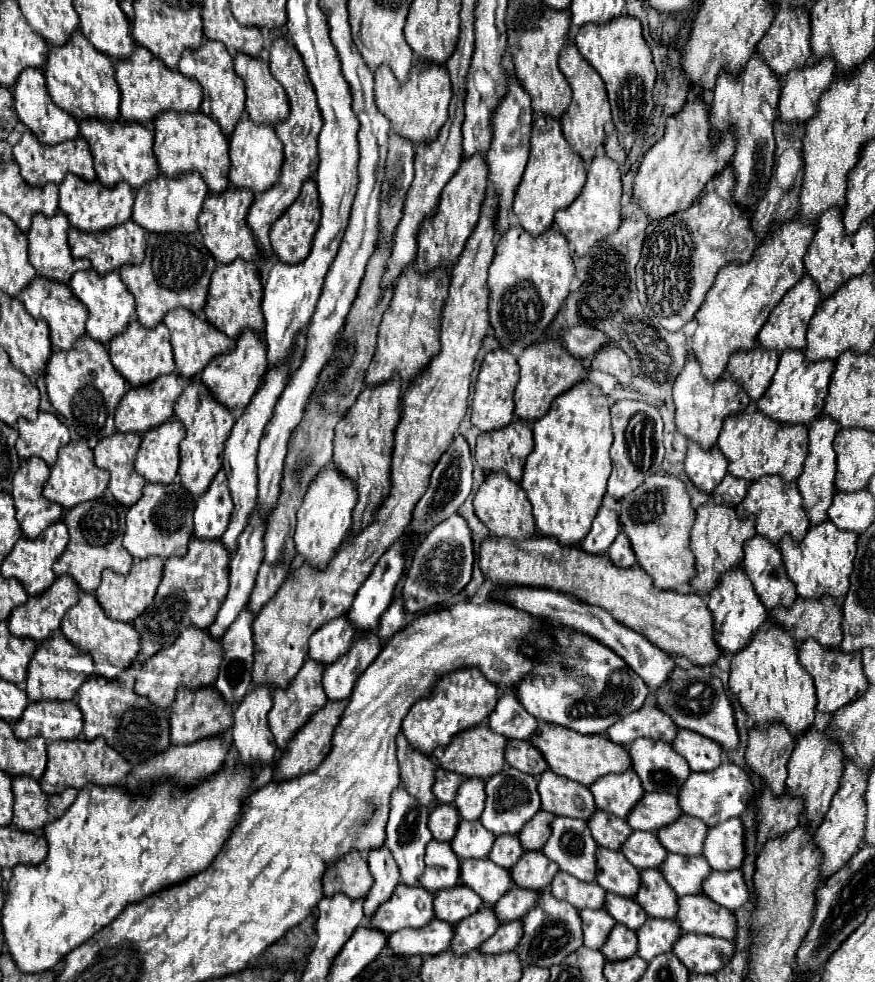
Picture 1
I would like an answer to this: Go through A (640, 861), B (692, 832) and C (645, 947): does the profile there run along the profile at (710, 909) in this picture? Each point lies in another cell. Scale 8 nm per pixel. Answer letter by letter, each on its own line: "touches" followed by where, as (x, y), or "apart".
A: apart
B: apart
C: touches (679, 925)

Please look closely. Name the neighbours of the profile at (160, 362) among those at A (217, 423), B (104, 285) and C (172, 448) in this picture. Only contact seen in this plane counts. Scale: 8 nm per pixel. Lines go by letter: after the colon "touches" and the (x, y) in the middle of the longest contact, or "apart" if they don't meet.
A: apart
B: touches (120, 332)
C: apart

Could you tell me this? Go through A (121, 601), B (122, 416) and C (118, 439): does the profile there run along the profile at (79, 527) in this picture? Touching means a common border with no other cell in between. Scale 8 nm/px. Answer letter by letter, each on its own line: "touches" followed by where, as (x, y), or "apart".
A: touches (115, 571)
B: apart
C: touches (118, 500)

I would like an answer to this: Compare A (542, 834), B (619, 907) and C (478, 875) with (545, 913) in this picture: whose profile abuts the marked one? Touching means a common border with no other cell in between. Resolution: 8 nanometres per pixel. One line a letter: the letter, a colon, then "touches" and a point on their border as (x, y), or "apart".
A: apart
B: apart
C: apart

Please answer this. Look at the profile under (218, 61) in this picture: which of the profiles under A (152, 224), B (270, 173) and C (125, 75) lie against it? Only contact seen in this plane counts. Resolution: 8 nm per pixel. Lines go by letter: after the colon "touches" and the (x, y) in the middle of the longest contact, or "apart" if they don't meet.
A: apart
B: touches (236, 124)
C: touches (197, 83)

